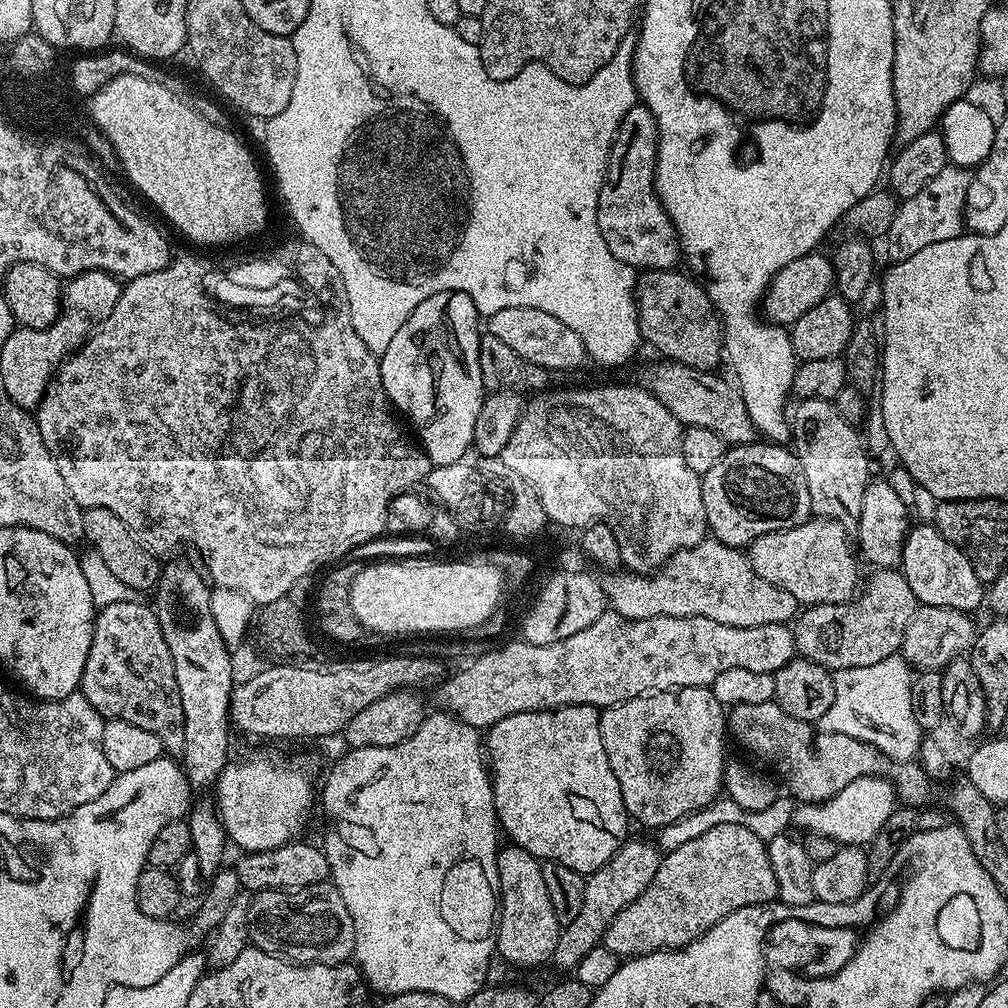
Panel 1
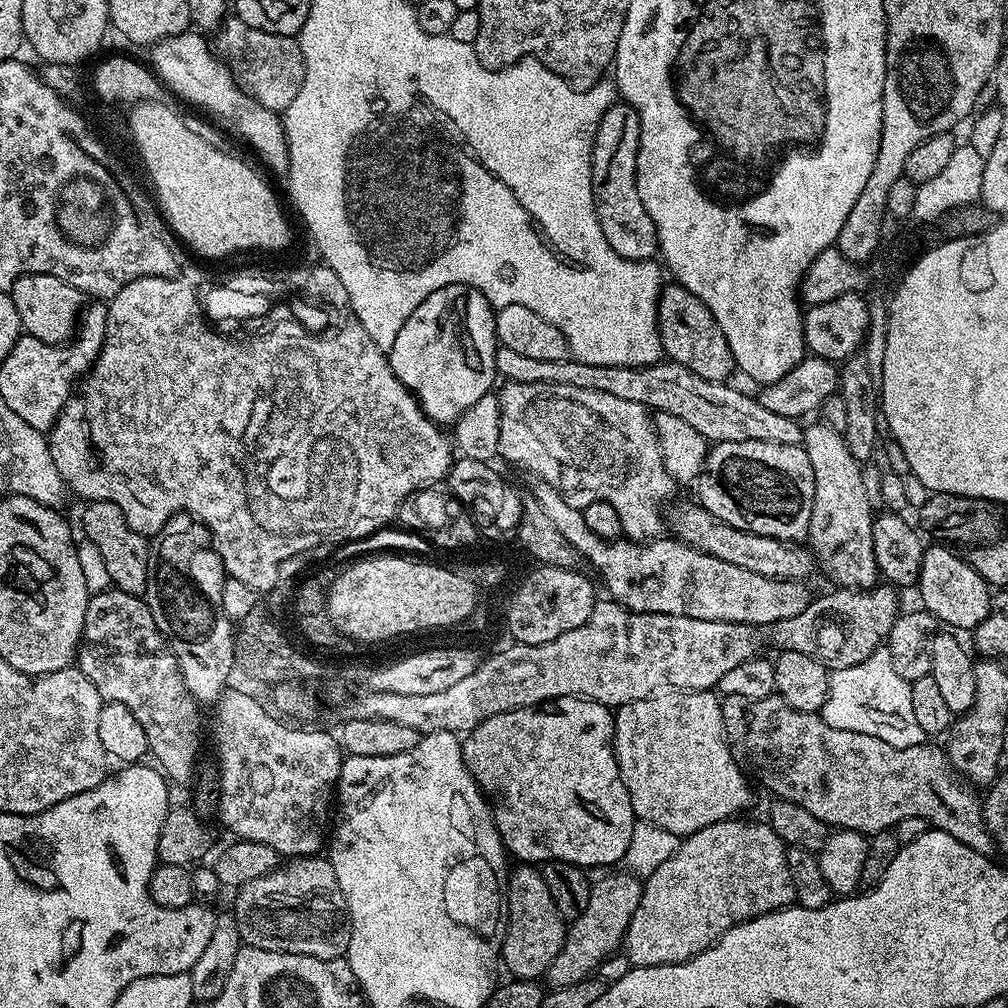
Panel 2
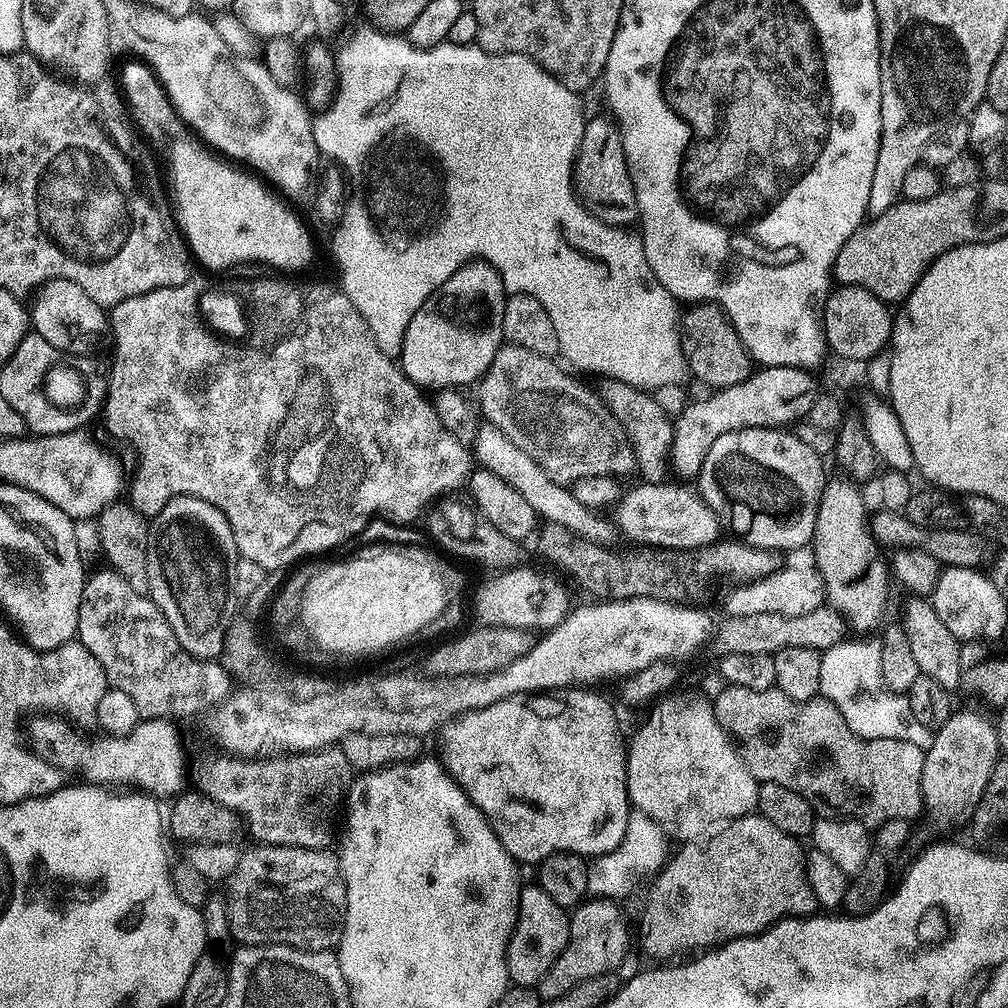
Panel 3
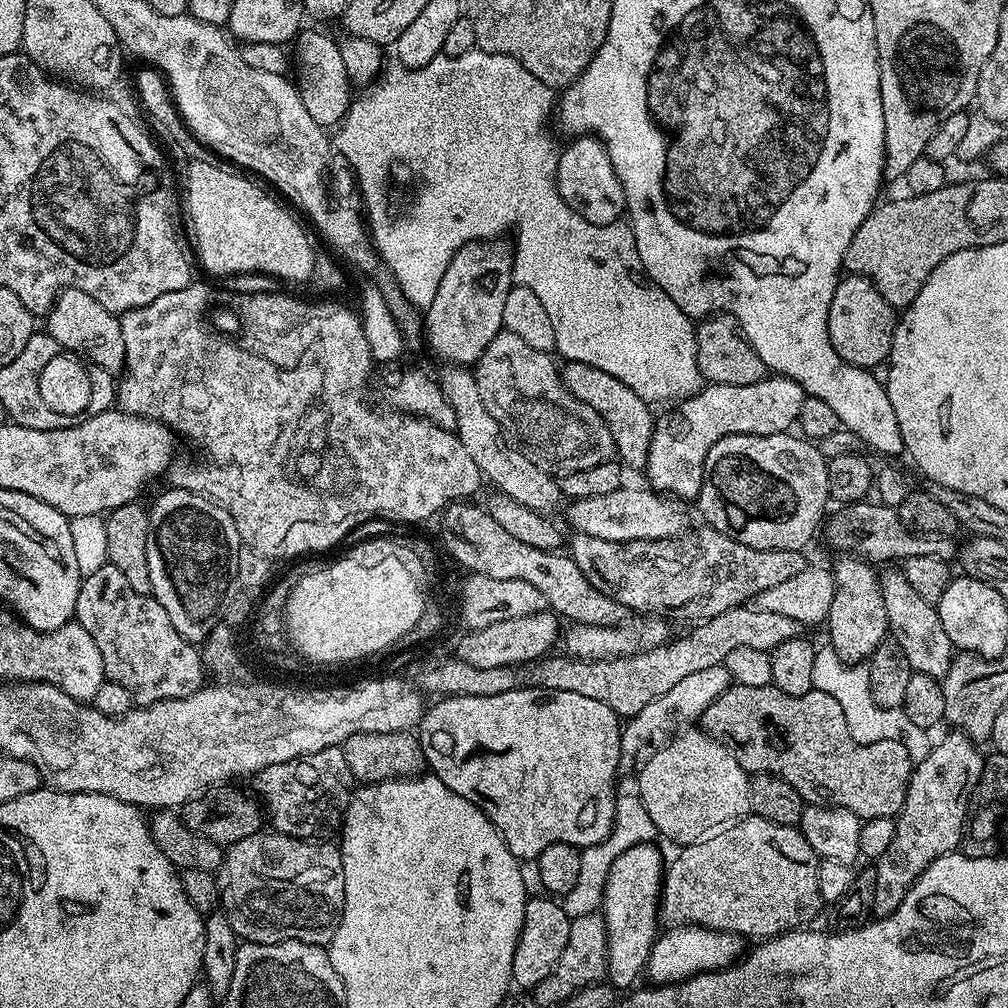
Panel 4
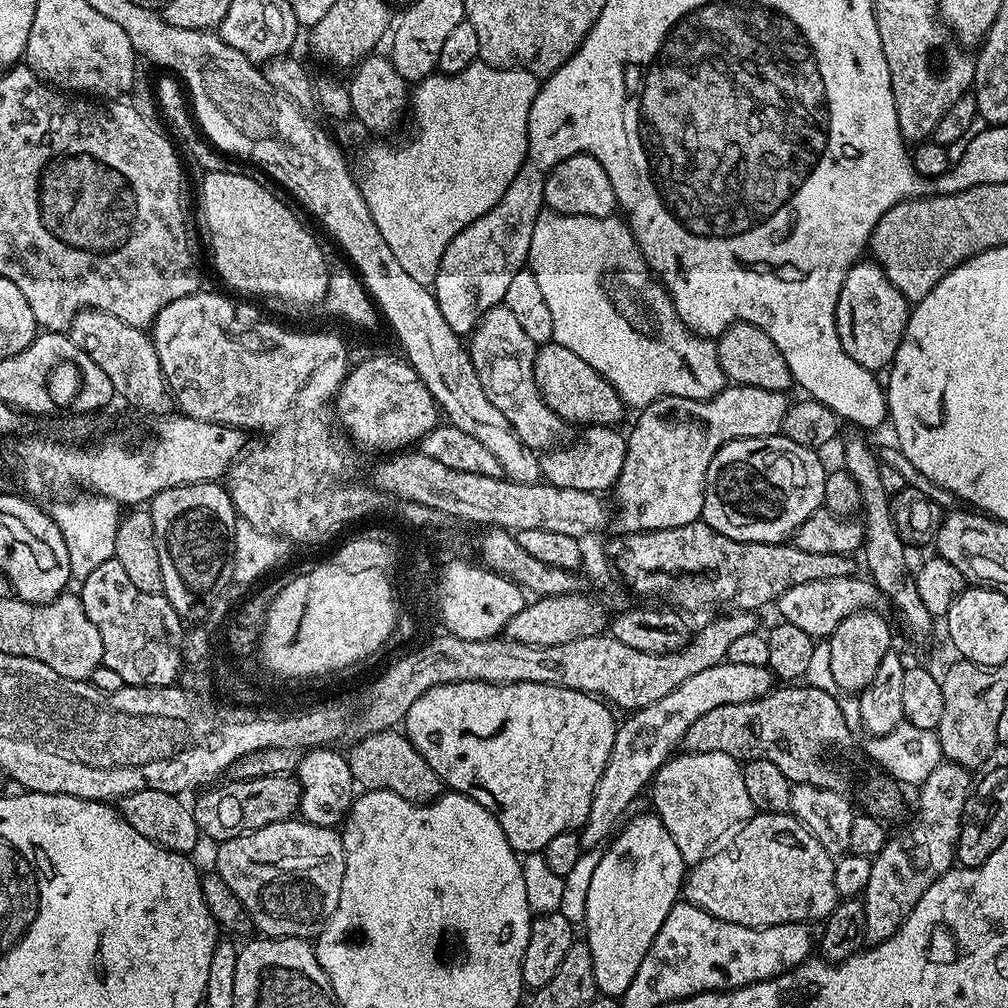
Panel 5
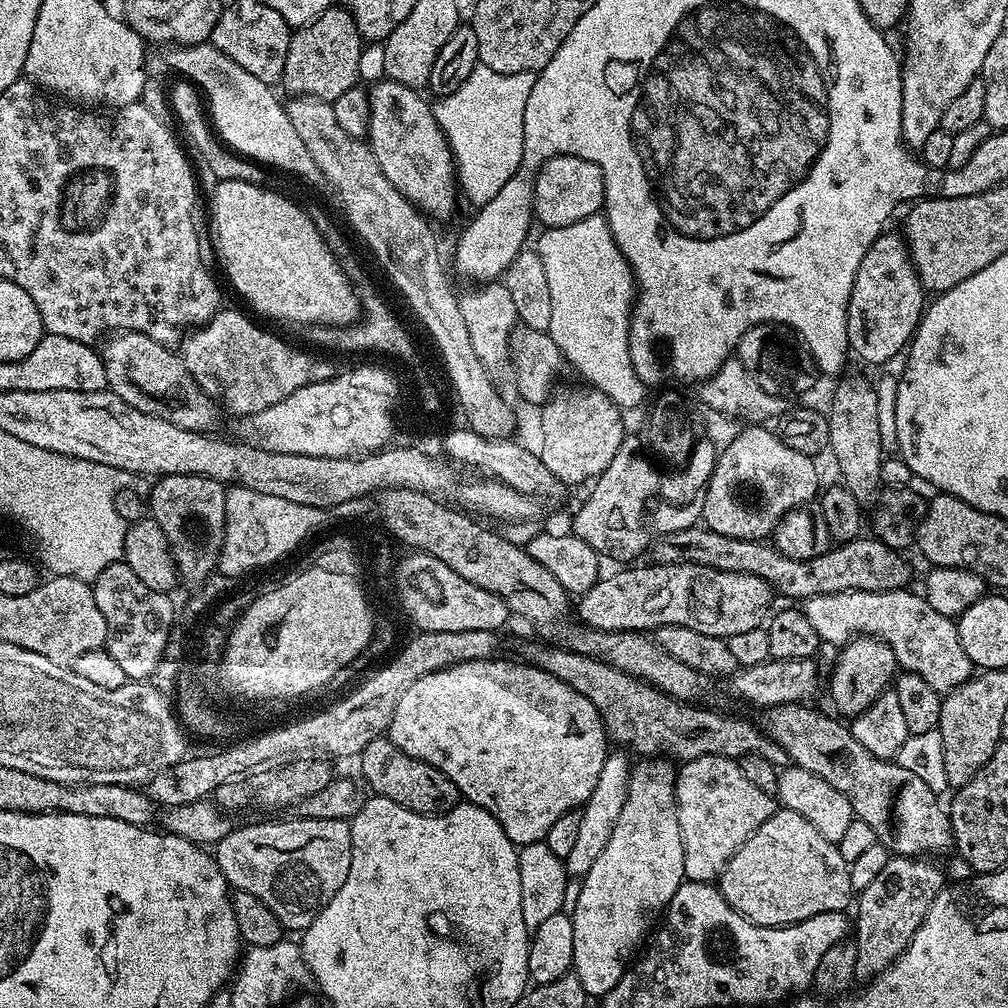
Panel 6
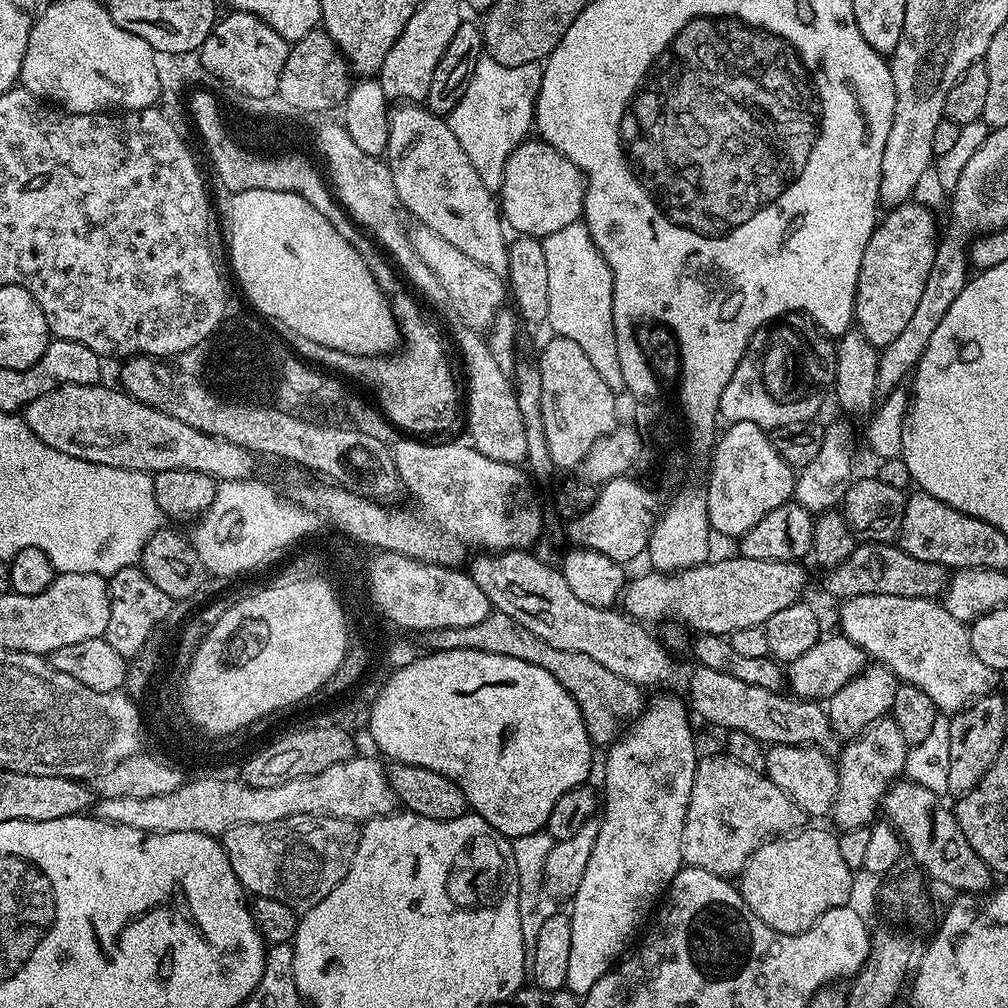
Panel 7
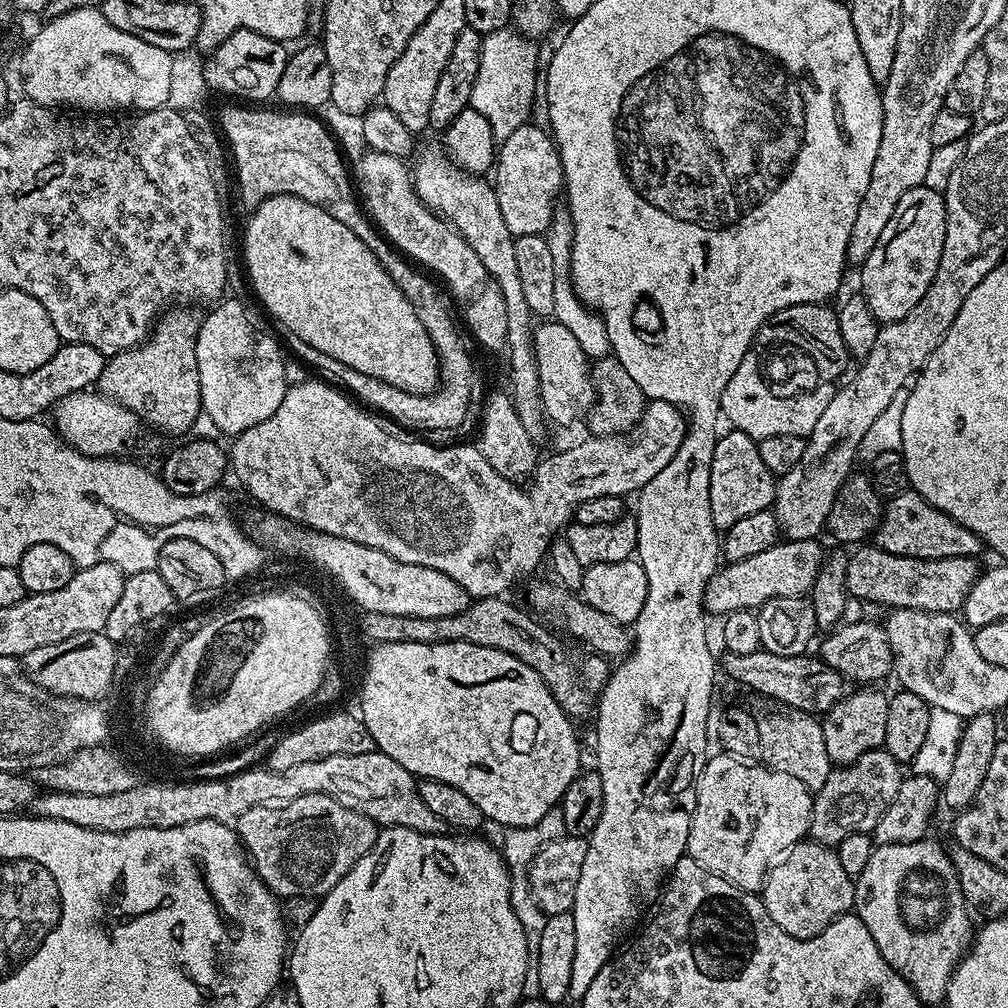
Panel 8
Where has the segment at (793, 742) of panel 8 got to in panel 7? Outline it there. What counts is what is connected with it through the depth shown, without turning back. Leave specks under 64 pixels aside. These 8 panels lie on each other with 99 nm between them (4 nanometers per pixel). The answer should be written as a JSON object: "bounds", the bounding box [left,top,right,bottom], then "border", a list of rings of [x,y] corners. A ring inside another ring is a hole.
{"bounds":[764,744,838,817],"border":[[[773,744],[764,753],[764,772],[768,780],[778,786],[788,797],[792,799],[793,805],[800,808],[808,816],[827,817],[832,810],[832,803],[837,794],[838,774],[836,764],[828,757],[829,753],[823,748],[817,748],[810,744]]]}

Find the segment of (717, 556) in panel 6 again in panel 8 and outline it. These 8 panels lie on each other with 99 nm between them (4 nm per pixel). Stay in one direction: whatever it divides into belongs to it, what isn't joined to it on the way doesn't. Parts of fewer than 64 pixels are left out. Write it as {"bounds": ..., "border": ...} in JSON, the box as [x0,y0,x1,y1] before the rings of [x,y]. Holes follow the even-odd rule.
{"bounds":[846,546,978,613],"border":[[[868,546],[857,547],[848,557],[846,584],[849,597],[877,600],[888,610],[909,608],[923,612],[959,613],[978,577],[977,561],[970,556],[927,560],[890,554],[875,546],[864,547]]]}

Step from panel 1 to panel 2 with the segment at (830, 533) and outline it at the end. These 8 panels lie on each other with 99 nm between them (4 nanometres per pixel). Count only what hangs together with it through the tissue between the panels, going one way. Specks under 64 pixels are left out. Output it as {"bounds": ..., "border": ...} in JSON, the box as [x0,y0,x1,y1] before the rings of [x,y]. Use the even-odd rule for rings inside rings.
{"bounds":[666,503,814,581],"border":[[[699,503],[682,504],[669,511],[666,516],[666,524],[671,535],[682,541],[683,544],[691,544],[700,552],[710,554],[714,558],[722,558],[722,562],[731,562],[734,566],[742,566],[742,570],[754,570],[754,574],[762,574],[766,578],[775,580],[799,580],[807,581],[808,575],[814,572],[814,556],[807,547],[796,542],[770,538],[762,534],[750,534],[746,530],[738,530],[729,524],[723,524],[721,520],[715,520],[712,515]]]}

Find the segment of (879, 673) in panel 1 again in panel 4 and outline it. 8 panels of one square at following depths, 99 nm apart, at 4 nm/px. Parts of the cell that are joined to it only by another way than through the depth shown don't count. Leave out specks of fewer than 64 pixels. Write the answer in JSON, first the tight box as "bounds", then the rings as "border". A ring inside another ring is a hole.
{"bounds":[813,646,930,762],"border":[[[830,646],[821,647],[817,651],[814,658],[813,689],[830,694],[830,698],[838,701],[838,706],[842,706],[846,714],[846,726],[850,726],[850,734],[853,738],[863,744],[883,740],[902,742],[902,746],[906,746],[913,762],[924,760],[930,747],[929,733],[925,729],[914,726],[914,722],[906,718],[903,707],[883,708],[875,704],[872,700],[872,692],[867,688],[869,682],[870,674],[863,663],[845,664]]]}

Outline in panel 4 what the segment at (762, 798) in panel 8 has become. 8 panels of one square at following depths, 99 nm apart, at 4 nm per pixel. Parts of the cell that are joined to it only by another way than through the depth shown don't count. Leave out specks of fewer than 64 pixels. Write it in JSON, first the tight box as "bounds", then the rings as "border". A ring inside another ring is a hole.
{"bounds":[638,730,752,846],"border":[[[703,730],[681,732],[684,732],[681,736],[673,735],[660,746],[665,748],[657,747],[647,757],[649,760],[640,768],[638,787],[640,800],[650,813],[657,833],[673,840],[676,846],[696,844],[752,812],[750,776],[738,766],[734,754],[717,740],[710,739]]]}

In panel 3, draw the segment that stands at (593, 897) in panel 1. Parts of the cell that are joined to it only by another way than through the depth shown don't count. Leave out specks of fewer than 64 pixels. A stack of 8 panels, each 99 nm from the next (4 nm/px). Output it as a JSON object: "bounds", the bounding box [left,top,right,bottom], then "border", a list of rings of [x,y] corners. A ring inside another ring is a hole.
{"bounds":[538,898,629,1001],"border":[[[588,898],[577,908],[571,909],[566,950],[558,954],[554,966],[550,966],[539,982],[538,995],[541,1001],[562,998],[562,994],[566,994],[566,990],[574,990],[578,982],[617,971],[629,959],[628,920],[620,907],[613,899]]]}

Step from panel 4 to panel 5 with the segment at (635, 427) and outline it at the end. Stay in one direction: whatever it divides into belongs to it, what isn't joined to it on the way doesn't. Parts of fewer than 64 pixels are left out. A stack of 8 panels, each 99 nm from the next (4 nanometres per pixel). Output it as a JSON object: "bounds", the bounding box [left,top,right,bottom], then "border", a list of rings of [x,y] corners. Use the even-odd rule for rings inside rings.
{"bounds":[534,342,626,426],"border":[[[549,342],[537,347],[534,382],[546,406],[550,406],[550,410],[554,410],[554,414],[558,414],[561,421],[573,420],[574,423],[580,424],[579,426],[616,426],[619,425],[624,412],[626,413],[626,406],[618,390],[614,390],[614,386],[610,386],[610,382],[606,382],[606,378],[602,378],[598,370],[593,370],[586,361],[578,358],[578,354],[566,350],[566,346],[561,344]]]}

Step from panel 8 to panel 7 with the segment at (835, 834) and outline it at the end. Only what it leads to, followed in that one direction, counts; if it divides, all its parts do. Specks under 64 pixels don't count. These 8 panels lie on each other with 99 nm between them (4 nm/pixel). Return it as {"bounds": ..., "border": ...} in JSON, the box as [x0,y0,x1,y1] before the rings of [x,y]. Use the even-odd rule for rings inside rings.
{"bounds":[830,715,910,830],"border":[[[891,715],[870,722],[866,730],[862,730],[859,736],[849,739],[845,744],[848,745],[841,750],[840,760],[838,756],[836,764],[838,786],[830,820],[840,830],[866,828],[877,819],[884,803],[884,795],[901,779],[910,746],[906,738],[902,738],[902,730],[898,730],[898,722],[894,722]]]}

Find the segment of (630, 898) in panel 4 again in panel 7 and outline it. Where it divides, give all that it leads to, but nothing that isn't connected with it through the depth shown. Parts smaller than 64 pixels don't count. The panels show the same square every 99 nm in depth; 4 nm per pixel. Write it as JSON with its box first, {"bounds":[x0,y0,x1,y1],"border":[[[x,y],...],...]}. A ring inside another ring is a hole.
{"bounds":[566,694,698,998],"border":[[[660,694],[657,696],[660,697],[653,704],[651,701],[645,707],[635,723],[627,729],[626,734],[621,735],[620,739],[607,749],[607,752],[609,751],[608,757],[604,760],[604,792],[602,788],[602,819],[600,820],[600,829],[598,830],[598,842],[594,842],[594,851],[590,853],[590,862],[586,862],[586,874],[582,874],[582,886],[578,886],[575,896],[570,901],[570,907],[572,907],[570,909],[572,918],[570,942],[572,945],[570,946],[570,967],[566,970],[566,988],[567,991],[573,992],[577,998],[583,998],[590,990],[590,986],[594,986],[594,982],[598,982],[598,978],[602,978],[602,974],[609,972],[617,961],[625,955],[626,949],[624,947],[632,939],[634,939],[633,941],[637,939],[636,931],[639,930],[640,923],[647,918],[648,907],[652,903],[655,905],[667,893],[669,884],[679,874],[684,864],[682,834],[684,833],[684,823],[686,822],[686,810],[690,806],[690,790],[694,786],[694,778],[696,777],[696,765],[698,763],[696,740],[692,737],[691,726],[688,725],[690,712],[686,707],[685,701],[676,694]]]}

